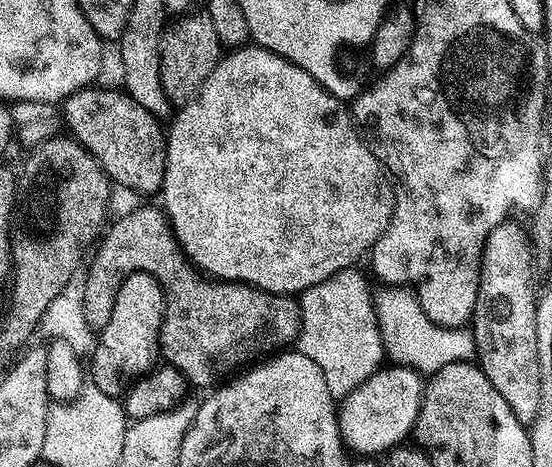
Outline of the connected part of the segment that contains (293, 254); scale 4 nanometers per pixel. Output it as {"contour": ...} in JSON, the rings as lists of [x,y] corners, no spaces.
{"contour":[[[242,44],[230,49],[221,57],[219,64],[215,64],[211,76],[207,76],[207,80],[199,88],[196,96],[186,106],[180,107],[172,118],[173,123],[167,126],[165,144],[167,160],[159,198],[165,201],[163,203],[165,217],[169,219],[169,224],[173,227],[173,234],[181,245],[181,251],[201,271],[202,275],[210,279],[222,282],[243,282],[247,286],[265,290],[268,294],[300,296],[305,290],[327,280],[341,269],[360,263],[360,258],[364,254],[366,257],[372,251],[379,236],[388,228],[389,222],[393,219],[394,183],[387,177],[387,171],[381,165],[381,161],[369,151],[369,147],[365,145],[365,139],[355,129],[346,103],[324,90],[312,76],[303,72],[303,68],[291,64],[278,54],[272,54],[270,50],[265,50],[256,44]]]}

